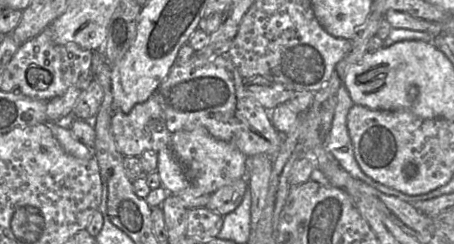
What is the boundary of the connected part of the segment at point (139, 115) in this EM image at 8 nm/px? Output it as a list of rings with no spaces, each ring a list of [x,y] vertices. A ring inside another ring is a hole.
[[[155,92],[128,113],[115,109],[111,117],[111,130],[116,146],[124,157],[139,157],[144,151],[158,152],[168,148],[173,135],[167,129]]]

